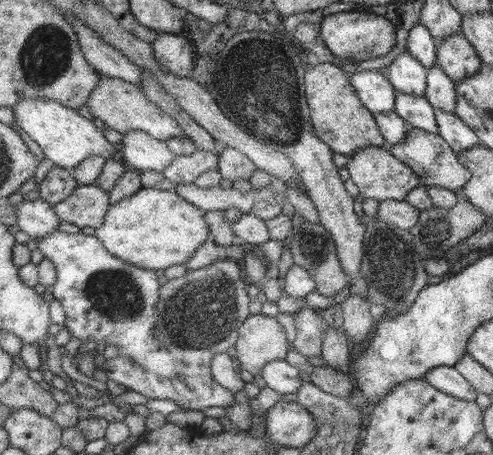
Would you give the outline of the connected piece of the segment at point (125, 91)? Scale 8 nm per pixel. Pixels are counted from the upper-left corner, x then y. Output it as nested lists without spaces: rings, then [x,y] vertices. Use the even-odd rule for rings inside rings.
[[[101,75],[98,86],[92,90],[92,94],[86,100],[86,107],[92,111],[94,117],[101,119],[106,127],[120,132],[122,136],[130,131],[144,131],[162,142],[174,137],[185,137],[176,121],[150,101],[132,82]]]

